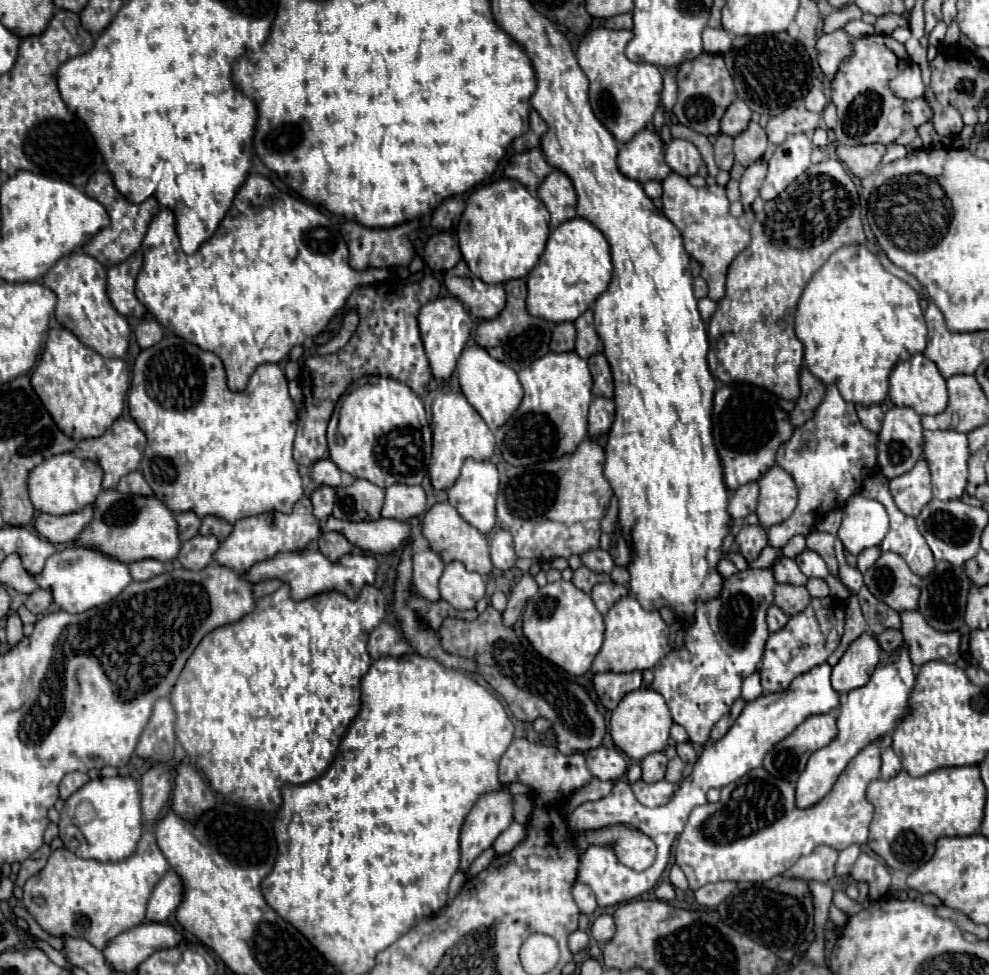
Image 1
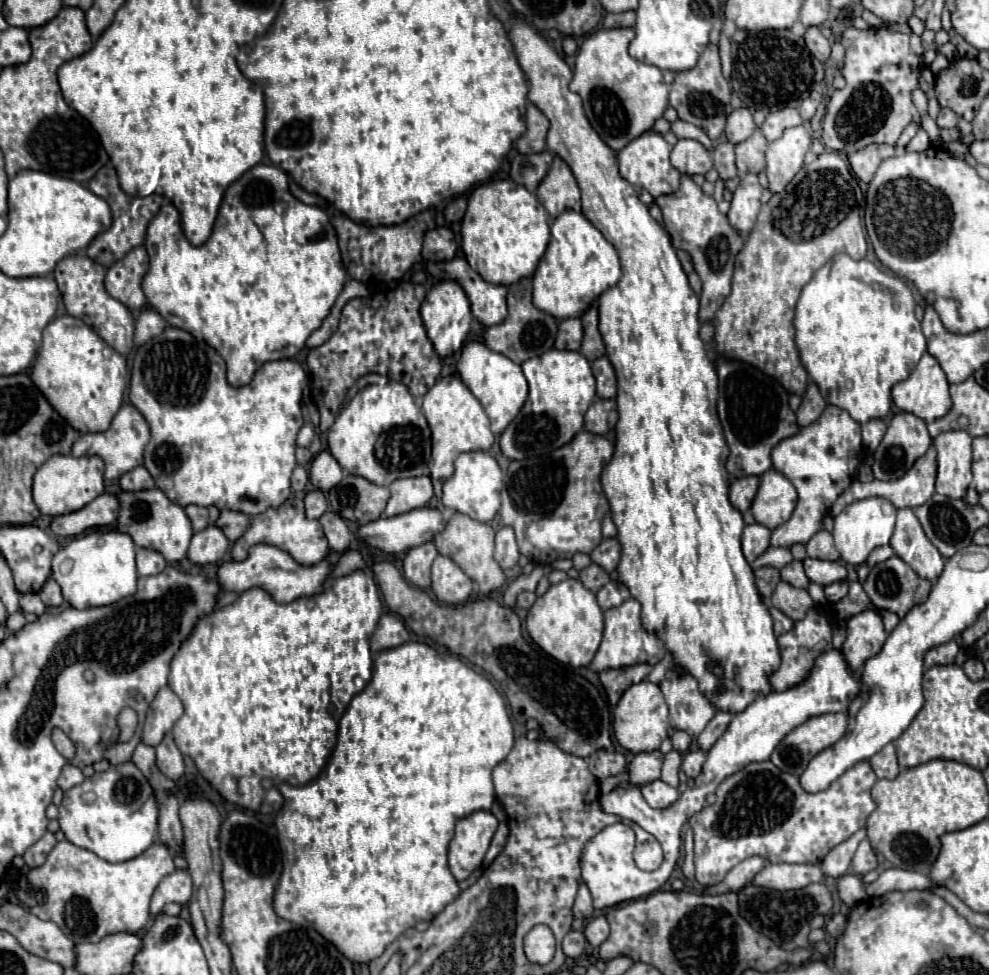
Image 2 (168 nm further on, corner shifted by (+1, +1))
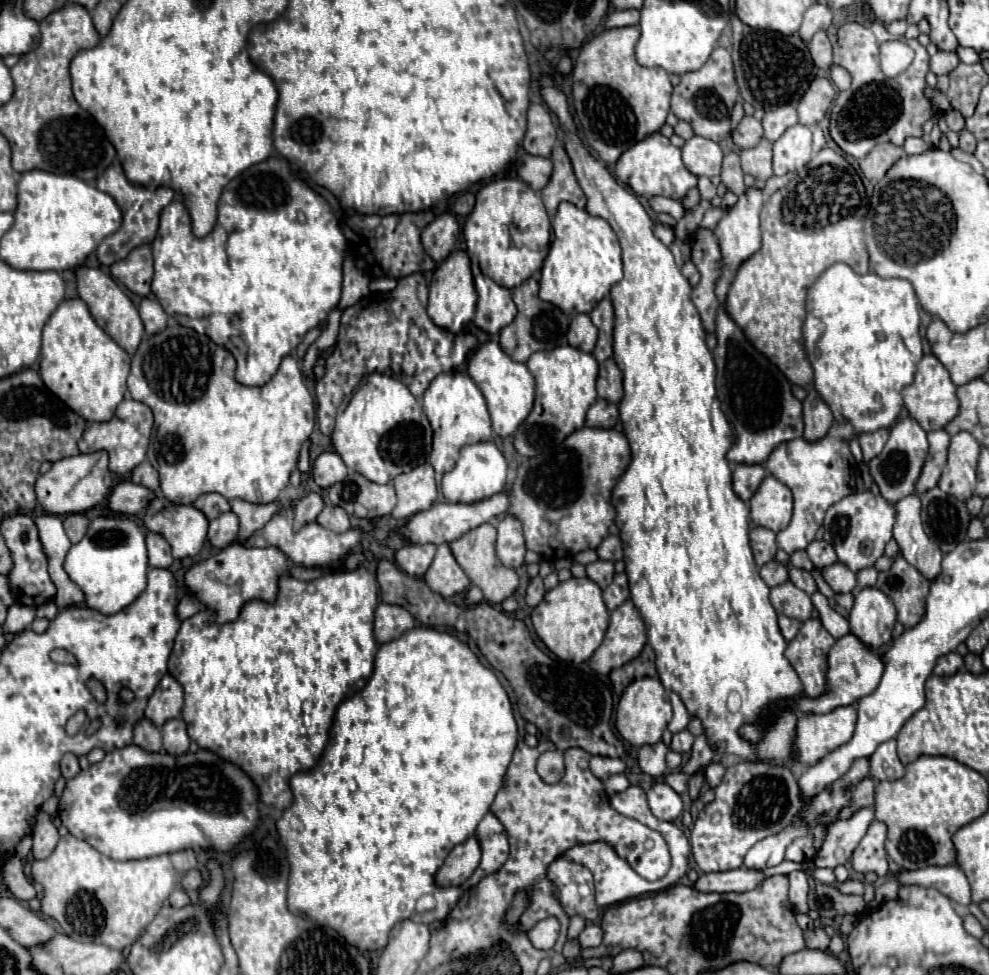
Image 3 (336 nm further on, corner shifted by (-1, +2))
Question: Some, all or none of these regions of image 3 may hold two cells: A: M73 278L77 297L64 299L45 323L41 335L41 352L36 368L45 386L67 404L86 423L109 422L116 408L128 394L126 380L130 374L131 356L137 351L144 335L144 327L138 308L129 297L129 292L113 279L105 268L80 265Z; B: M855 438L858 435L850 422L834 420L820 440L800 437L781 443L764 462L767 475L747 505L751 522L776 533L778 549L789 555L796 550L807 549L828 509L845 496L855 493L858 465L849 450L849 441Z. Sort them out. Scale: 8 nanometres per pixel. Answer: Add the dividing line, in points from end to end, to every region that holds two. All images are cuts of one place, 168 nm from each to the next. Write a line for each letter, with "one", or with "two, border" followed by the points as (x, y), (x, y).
A: two, border (77, 297), (87, 306), (92, 319), (130, 356)
B: two, border (767, 474), (774, 475), (792, 494), (793, 505), (790, 519), (787, 525), (776, 533)

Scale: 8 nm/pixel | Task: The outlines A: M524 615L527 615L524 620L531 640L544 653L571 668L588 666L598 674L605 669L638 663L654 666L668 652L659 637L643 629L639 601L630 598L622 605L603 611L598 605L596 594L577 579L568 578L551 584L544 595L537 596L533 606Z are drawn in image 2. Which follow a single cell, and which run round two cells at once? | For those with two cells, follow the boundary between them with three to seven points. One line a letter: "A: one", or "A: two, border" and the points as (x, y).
A: two, border (604, 611), (600, 642), (589, 665)

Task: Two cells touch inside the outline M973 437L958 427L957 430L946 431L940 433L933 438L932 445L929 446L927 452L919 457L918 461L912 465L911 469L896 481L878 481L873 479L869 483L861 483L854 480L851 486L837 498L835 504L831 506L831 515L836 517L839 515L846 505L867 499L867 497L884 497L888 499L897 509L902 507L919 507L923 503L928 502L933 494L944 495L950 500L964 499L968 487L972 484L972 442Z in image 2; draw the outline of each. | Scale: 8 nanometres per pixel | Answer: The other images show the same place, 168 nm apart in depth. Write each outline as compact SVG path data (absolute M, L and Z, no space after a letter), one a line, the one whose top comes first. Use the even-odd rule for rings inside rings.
M958 427L933 438L937 453L936 494L950 500L964 499L972 484L973 437Z
M932 443L927 449L927 452L919 457L918 461L915 461L915 464L912 465L911 469L900 477L896 481L878 481L877 479L873 479L869 481L869 483L861 483L861 481L854 480L851 483L851 486L847 488L844 493L837 498L835 504L831 506L831 515L832 517L836 517L839 515L843 509L845 509L846 505L850 503L854 503L854 501L859 501L860 499L867 499L867 497L884 497L884 499L888 499L897 509L902 507L919 507L919 505L923 505L923 503L928 502L933 494L936 494L936 475L937 475L937 453L936 447Z

